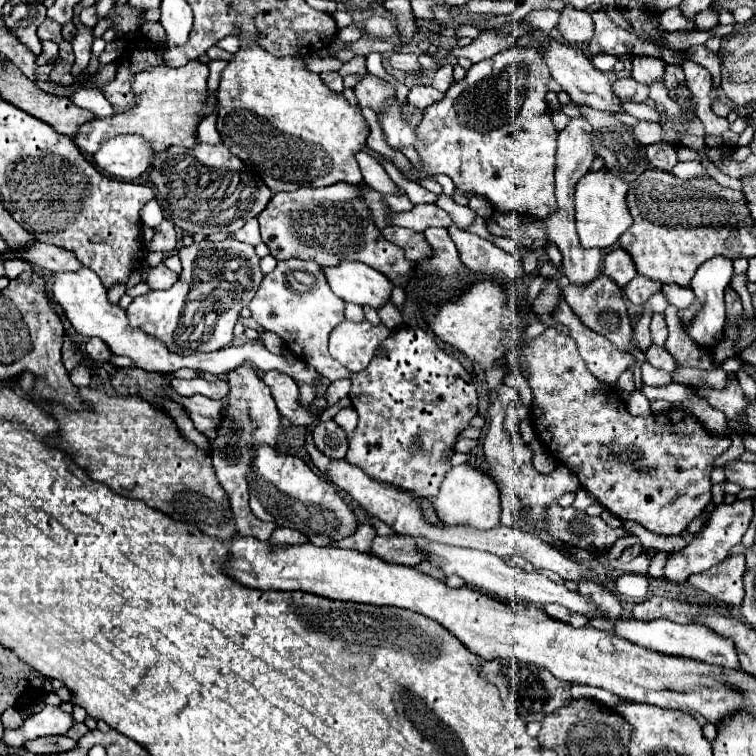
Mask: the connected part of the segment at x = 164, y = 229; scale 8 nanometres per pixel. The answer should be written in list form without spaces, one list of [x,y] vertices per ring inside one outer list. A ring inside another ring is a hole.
[[[163,220],[157,228],[155,228],[155,236],[147,246],[149,250],[157,250],[157,252],[173,252],[175,248],[175,228],[171,220]]]

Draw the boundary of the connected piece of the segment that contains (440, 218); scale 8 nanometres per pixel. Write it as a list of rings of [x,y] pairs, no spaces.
[[[435,204],[415,206],[411,212],[405,212],[405,214],[393,214],[391,222],[395,226],[411,228],[411,230],[417,230],[417,232],[423,232],[429,226],[441,226],[441,228],[455,226],[451,216],[447,212],[443,212],[441,208],[437,208]]]

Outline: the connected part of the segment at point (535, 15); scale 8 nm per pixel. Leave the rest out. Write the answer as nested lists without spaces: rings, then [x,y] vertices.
[[[533,10],[525,16],[523,24],[531,26],[531,28],[539,28],[539,30],[553,30],[559,22],[559,12],[557,10]]]

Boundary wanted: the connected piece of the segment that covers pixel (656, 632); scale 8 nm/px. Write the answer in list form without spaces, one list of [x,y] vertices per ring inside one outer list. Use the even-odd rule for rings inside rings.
[[[621,614],[619,618],[615,618],[615,636],[625,638],[637,646],[661,652],[661,654],[669,654],[669,656],[683,656],[683,658],[693,658],[699,662],[707,662],[707,664],[717,664],[723,668],[731,668],[731,670],[739,670],[739,658],[737,658],[737,650],[735,644],[719,634],[715,634],[711,628],[703,626],[703,624],[677,624],[665,618],[657,618],[651,622],[645,620],[637,620],[633,616],[625,616]]]

